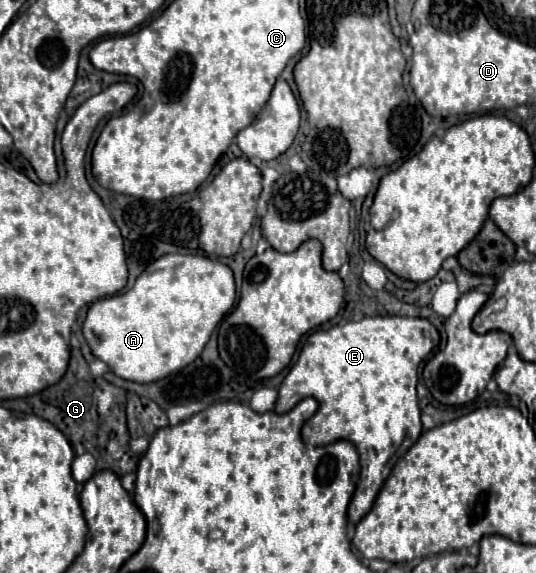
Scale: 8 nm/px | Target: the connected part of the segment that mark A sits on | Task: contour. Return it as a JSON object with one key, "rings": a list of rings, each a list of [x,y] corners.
{"rings":[[[166,254],[148,266],[126,292],[96,300],[84,318],[82,334],[92,354],[130,382],[148,384],[194,362],[212,330],[236,298],[232,270],[208,256]]]}

